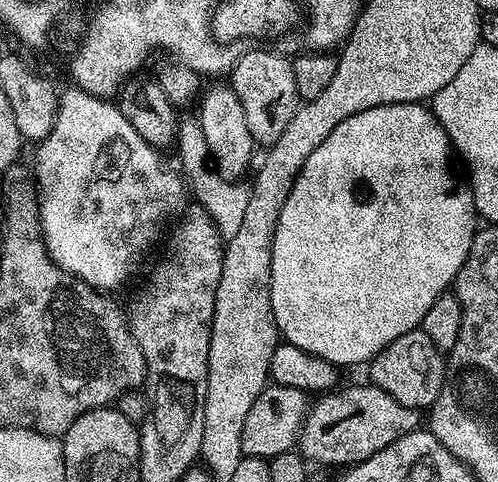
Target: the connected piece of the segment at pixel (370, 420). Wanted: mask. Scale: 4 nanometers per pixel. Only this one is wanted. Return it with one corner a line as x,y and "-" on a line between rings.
365,382
353,388
343,388
321,395
317,399
320,401
317,404
315,401
308,411
298,444
309,461
343,466
360,464
378,454
378,450
386,450
390,442
421,427
422,416
417,409
402,406
398,398
390,398
386,390
377,388
375,384

